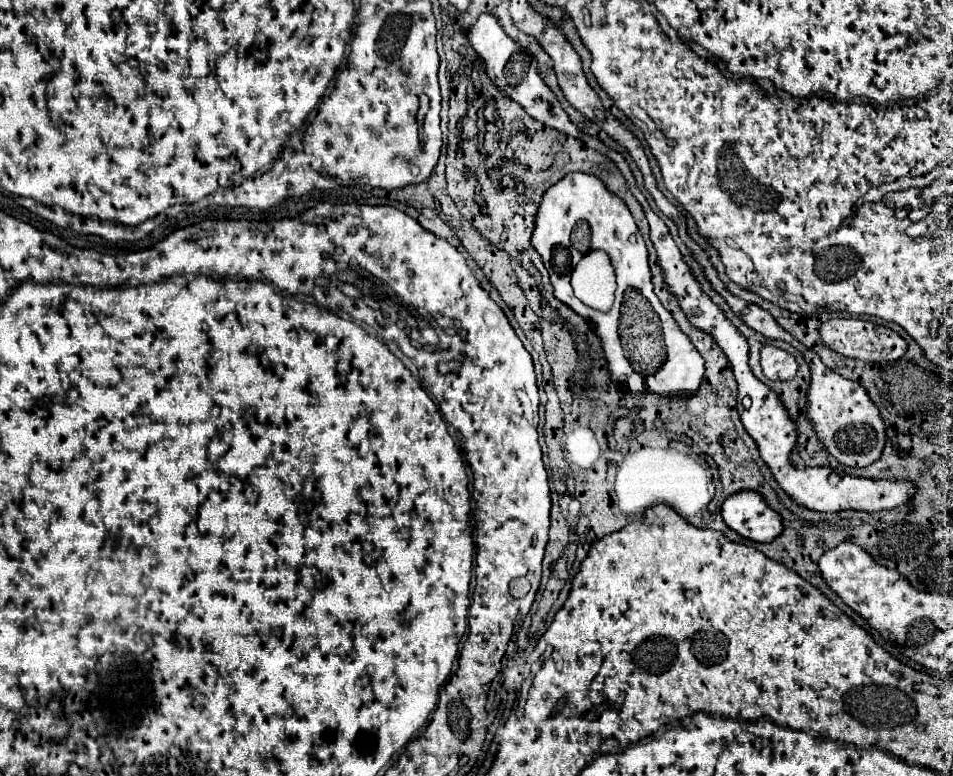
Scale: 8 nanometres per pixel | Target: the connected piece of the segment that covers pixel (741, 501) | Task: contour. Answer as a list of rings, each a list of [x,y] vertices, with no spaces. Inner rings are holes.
[[[741,491],[721,505],[723,521],[729,529],[755,543],[771,543],[781,531],[781,517],[755,491]]]

